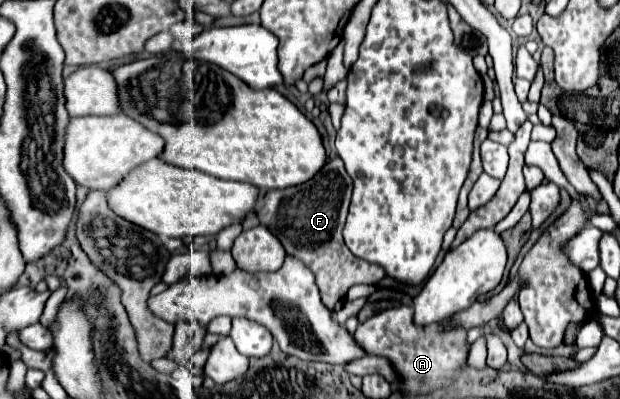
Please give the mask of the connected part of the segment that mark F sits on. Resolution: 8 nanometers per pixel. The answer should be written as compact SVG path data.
M335 156L311 180L299 186L267 192L265 204L257 210L257 218L281 240L285 252L297 256L299 260L305 262L305 266L313 270L317 286L321 290L321 300L331 310L337 302L345 298L351 286L375 284L385 276L381 266L355 258L343 242L341 230L345 224L351 190L353 180L345 172L343 160Z

